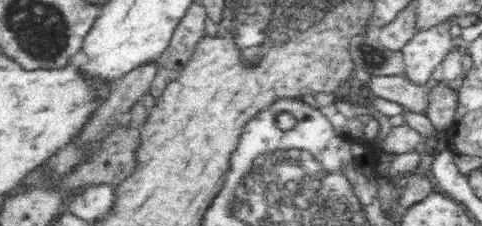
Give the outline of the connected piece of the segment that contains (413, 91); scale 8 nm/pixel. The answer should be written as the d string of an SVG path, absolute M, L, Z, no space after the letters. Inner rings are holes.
M407 74L395 76L371 75L367 82L373 95L399 103L406 110L424 114L429 110L429 94L435 86L433 79L426 83L415 83Z

